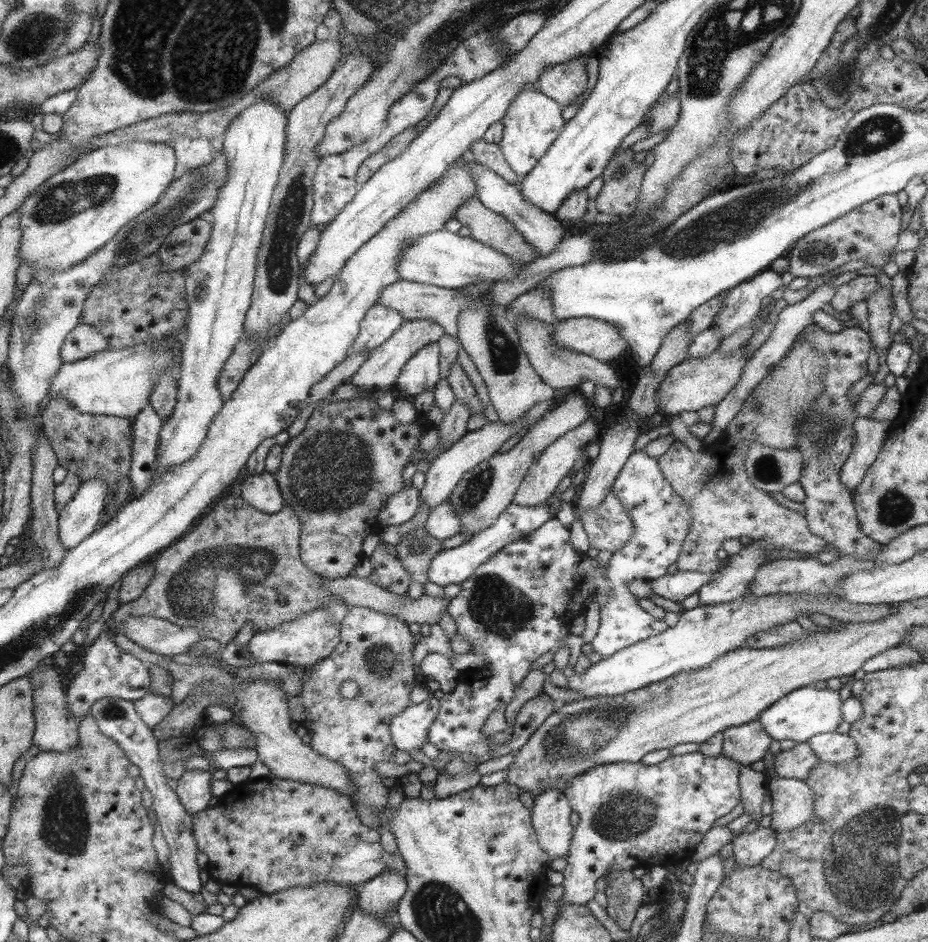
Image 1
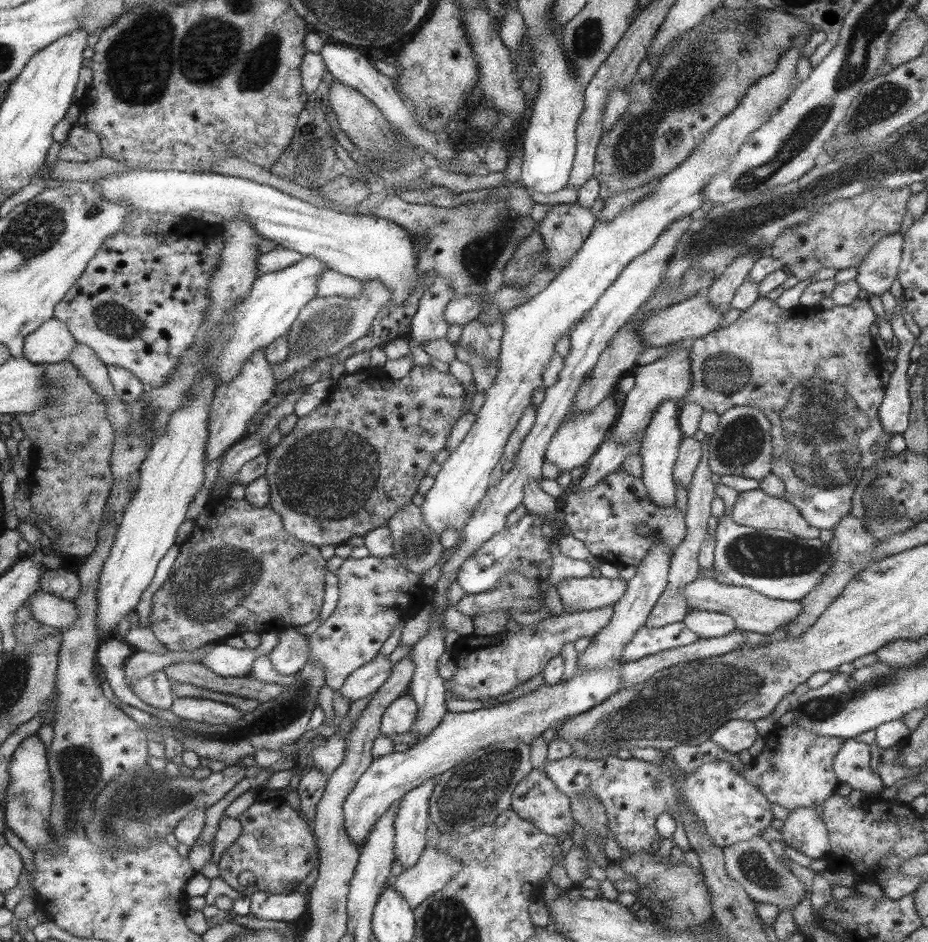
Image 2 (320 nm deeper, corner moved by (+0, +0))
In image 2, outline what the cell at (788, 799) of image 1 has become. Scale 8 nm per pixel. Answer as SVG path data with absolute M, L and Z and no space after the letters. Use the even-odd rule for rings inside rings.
M798 806L788 810L779 832L790 847L813 859L823 859L829 850L828 834L822 817L813 808Z

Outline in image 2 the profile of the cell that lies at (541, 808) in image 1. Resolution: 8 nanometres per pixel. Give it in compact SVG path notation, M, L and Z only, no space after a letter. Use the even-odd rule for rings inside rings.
M542 768L531 769L527 776L520 780L515 792L512 793L510 808L516 811L522 819L527 819L533 826L544 831L545 834L557 836L567 830L571 832L573 828L571 799L560 791Z

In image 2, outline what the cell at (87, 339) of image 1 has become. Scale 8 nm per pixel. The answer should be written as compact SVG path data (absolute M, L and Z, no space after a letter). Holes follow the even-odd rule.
M53 317L26 338L24 357L29 362L57 364L66 361L76 348L76 338L66 322Z

